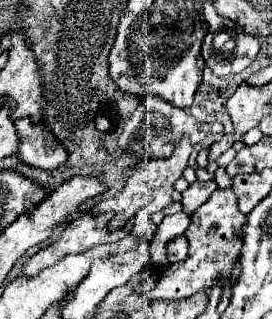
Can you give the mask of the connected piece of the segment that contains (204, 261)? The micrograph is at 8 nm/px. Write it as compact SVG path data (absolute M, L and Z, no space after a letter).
M216 189L210 199L196 209L192 215L192 221L184 235L188 235L190 243L190 255L182 263L170 263L162 277L154 283L154 287L148 291L150 299L182 299L190 297L196 291L202 291L206 287L212 287L216 279L230 277L232 263L236 261L240 247L242 247L242 227L247 219L244 213L238 209L238 199L230 189Z

